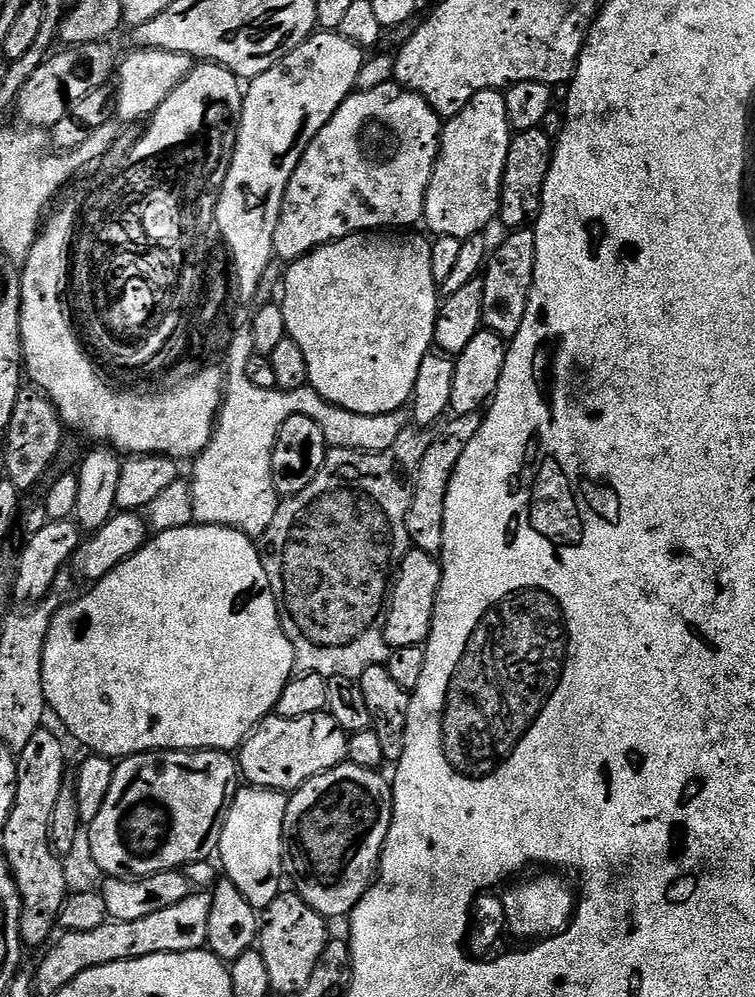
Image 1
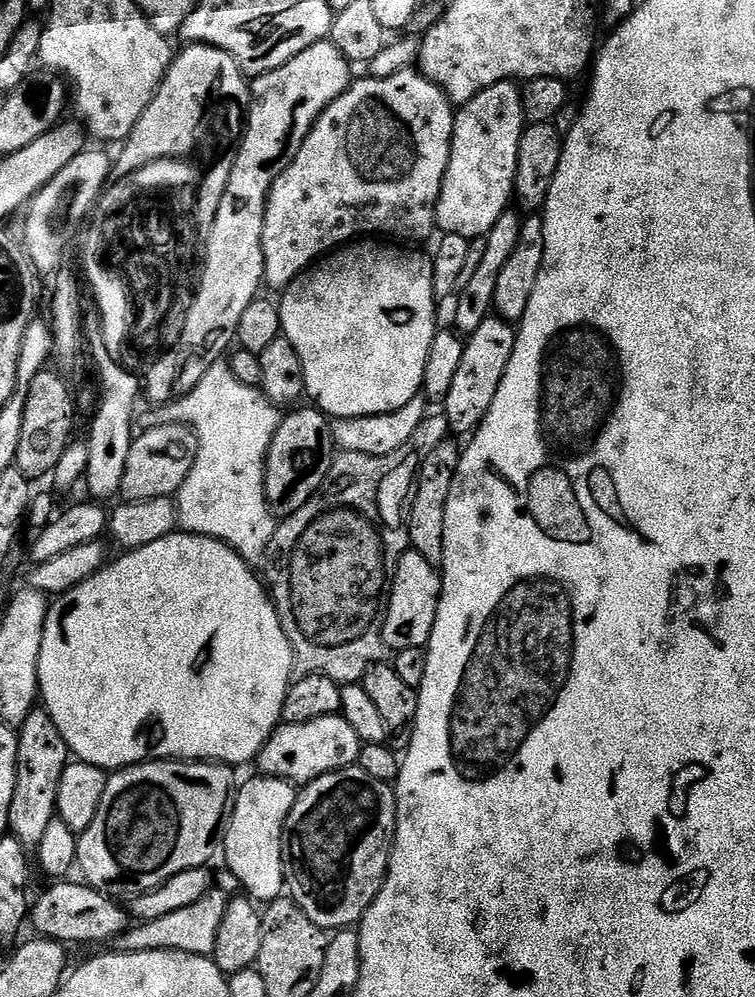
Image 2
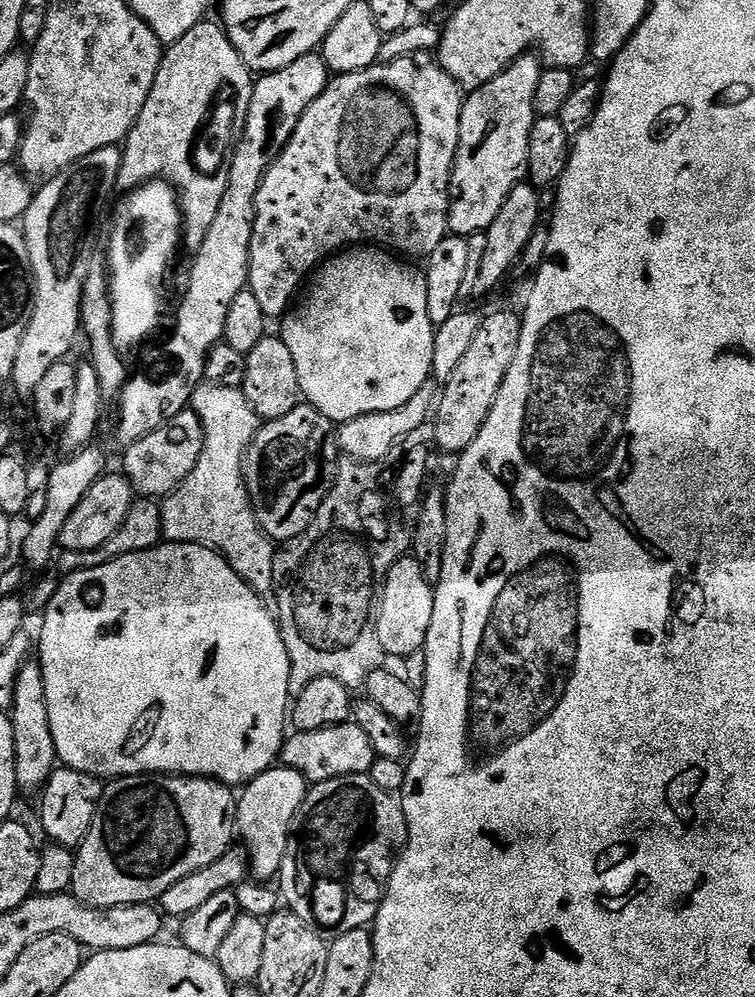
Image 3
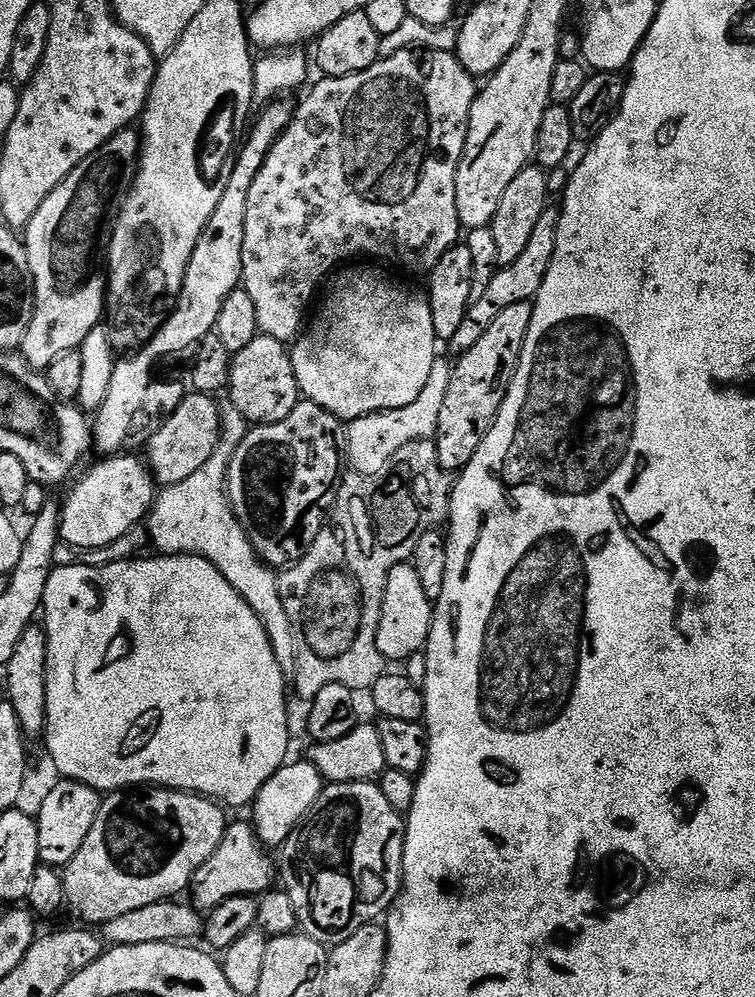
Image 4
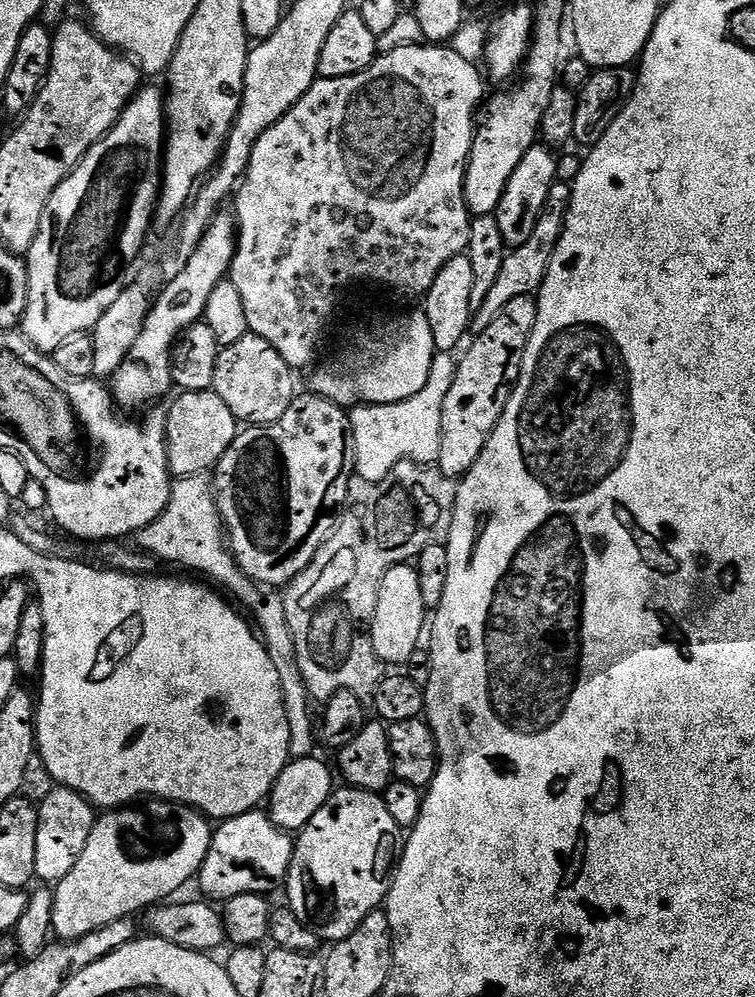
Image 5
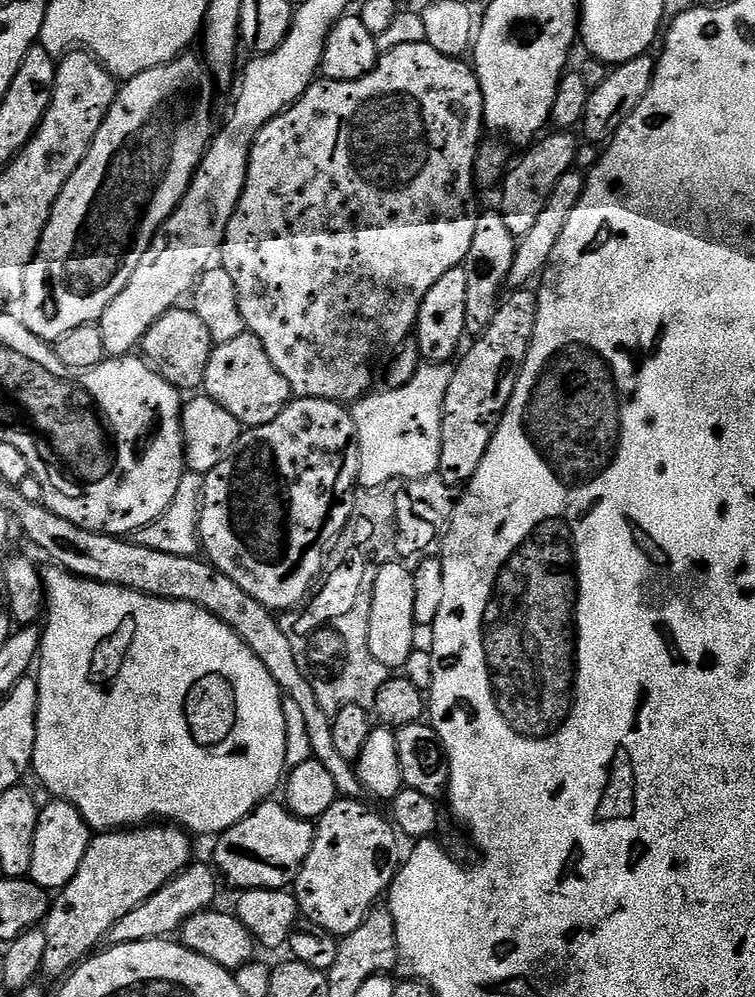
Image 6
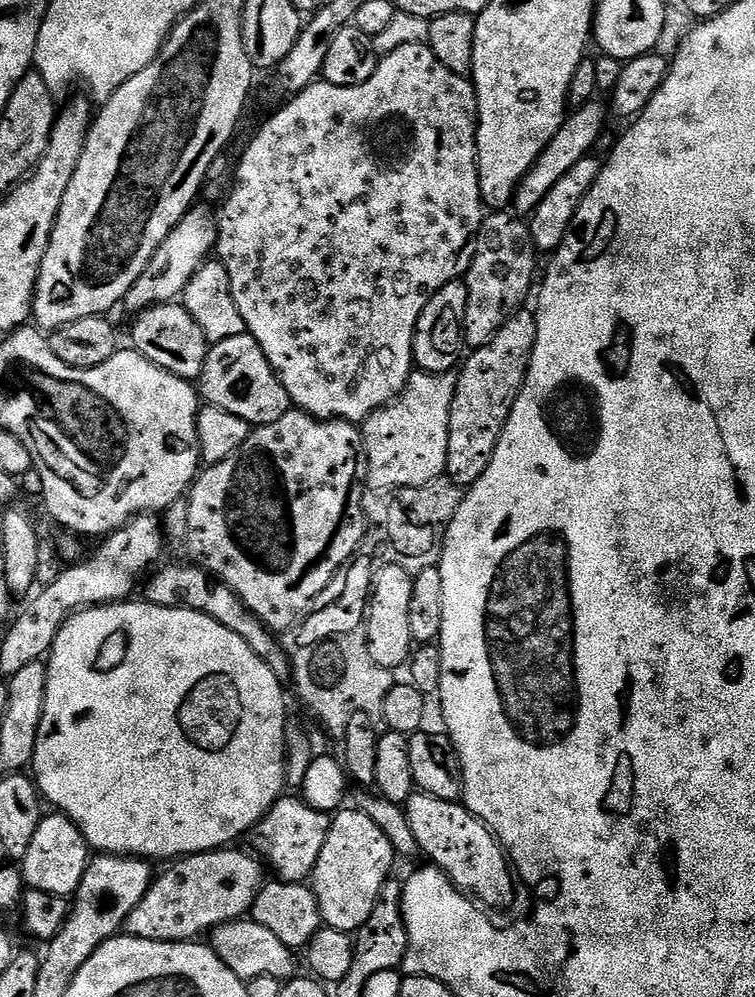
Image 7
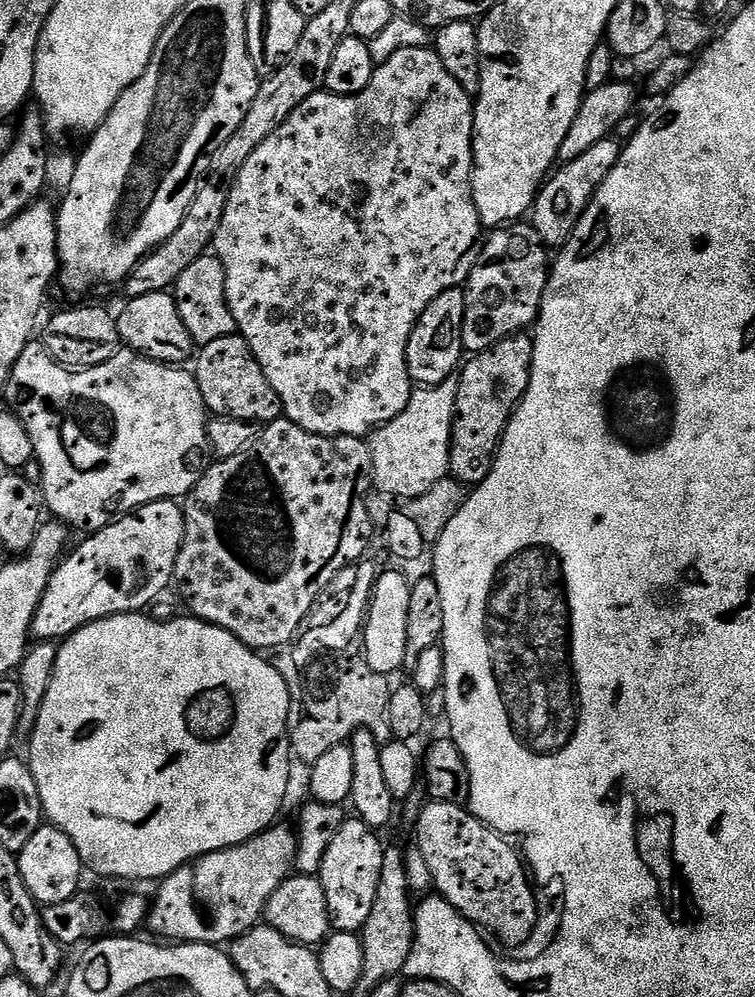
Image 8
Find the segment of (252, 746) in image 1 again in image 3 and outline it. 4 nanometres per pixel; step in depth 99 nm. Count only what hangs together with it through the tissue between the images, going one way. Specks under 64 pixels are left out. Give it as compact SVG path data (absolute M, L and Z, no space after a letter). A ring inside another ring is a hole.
M355 722L322 730L293 731L280 750L283 767L298 770L298 774L302 774L312 784L321 784L339 776L363 776L371 773L376 757L374 746L370 746L370 738L366 738L365 732Z

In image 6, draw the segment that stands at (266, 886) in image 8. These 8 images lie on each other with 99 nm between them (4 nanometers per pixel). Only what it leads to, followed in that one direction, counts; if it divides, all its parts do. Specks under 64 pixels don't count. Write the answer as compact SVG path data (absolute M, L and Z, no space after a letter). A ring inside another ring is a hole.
M189 863L188 867L179 872L173 880L167 880L162 886L162 890L158 890L158 894L146 898L146 902L142 902L142 906L138 906L134 910L130 910L130 914L126 914L126 918L114 922L114 926L106 937L107 943L115 946L133 944L143 940L163 940L179 933L181 926L190 917L199 912L209 911L215 905L212 903L216 900L218 876L209 865L208 869L206 865L196 863Z

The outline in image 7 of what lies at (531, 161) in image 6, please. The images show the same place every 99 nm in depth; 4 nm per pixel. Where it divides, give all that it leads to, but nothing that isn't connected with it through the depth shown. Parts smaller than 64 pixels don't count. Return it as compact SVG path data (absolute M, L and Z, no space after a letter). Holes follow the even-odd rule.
M599 102L583 104L581 108L569 111L565 115L564 124L558 130L558 134L554 134L554 138L550 138L546 150L542 150L542 154L536 159L534 166L530 166L530 170L516 187L514 208L517 213L535 212L537 206L542 202L542 198L546 198L546 194L550 194L551 188L566 175L566 170L570 170L570 166L574 166L574 162L578 162L583 156L589 155L593 151L592 147L599 142L600 135L604 132L604 119L609 119L609 116L609 109L605 105L603 108Z

